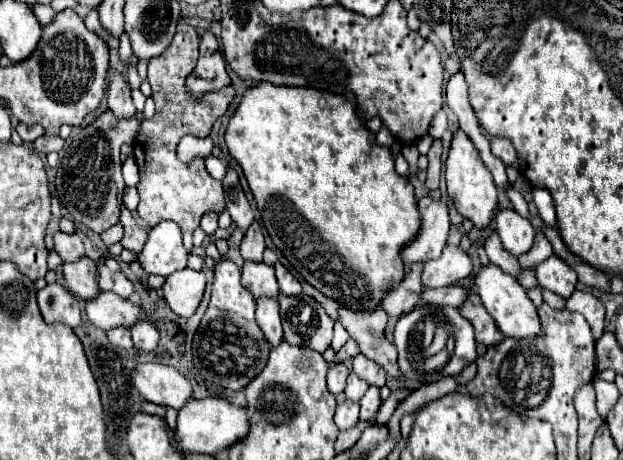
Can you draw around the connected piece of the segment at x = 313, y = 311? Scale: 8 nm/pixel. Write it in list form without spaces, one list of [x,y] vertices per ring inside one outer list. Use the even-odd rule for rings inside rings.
[[[279,296],[283,338],[293,346],[325,352],[333,338],[333,320],[325,308],[309,296]]]

